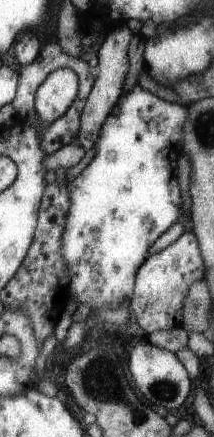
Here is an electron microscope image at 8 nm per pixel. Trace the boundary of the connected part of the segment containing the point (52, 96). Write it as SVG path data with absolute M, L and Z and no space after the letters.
M59 68L40 85L36 93L37 115L43 123L53 123L65 115L79 92L80 80L70 68Z

